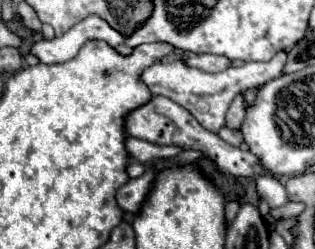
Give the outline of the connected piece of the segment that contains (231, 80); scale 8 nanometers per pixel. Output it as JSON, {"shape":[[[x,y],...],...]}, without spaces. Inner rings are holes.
{"shape":[[[284,51],[280,55],[274,55],[272,61],[268,63],[244,63],[242,67],[228,67],[222,73],[206,73],[202,69],[190,67],[184,61],[174,61],[174,63],[154,63],[148,69],[140,73],[140,81],[148,85],[152,95],[164,95],[172,99],[174,103],[182,105],[186,111],[192,113],[192,117],[208,131],[216,133],[220,127],[224,127],[224,117],[228,107],[232,105],[234,97],[250,87],[260,87],[276,77],[280,77],[280,71],[284,67]]]}

